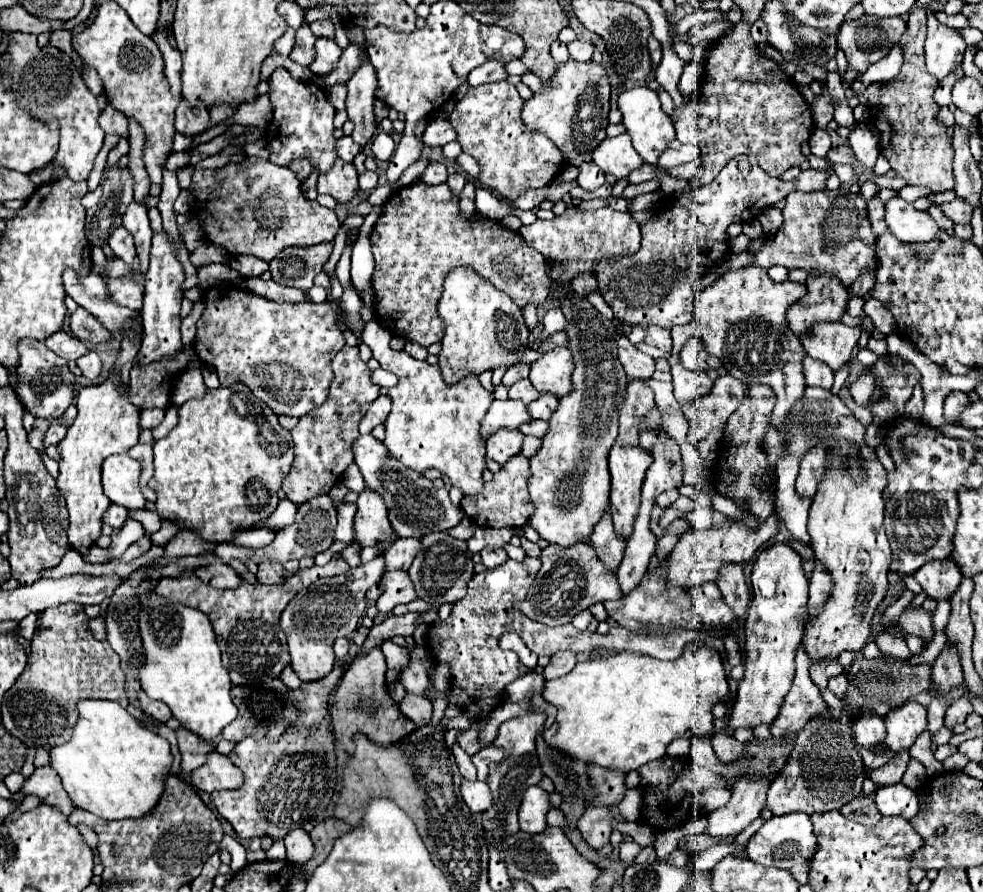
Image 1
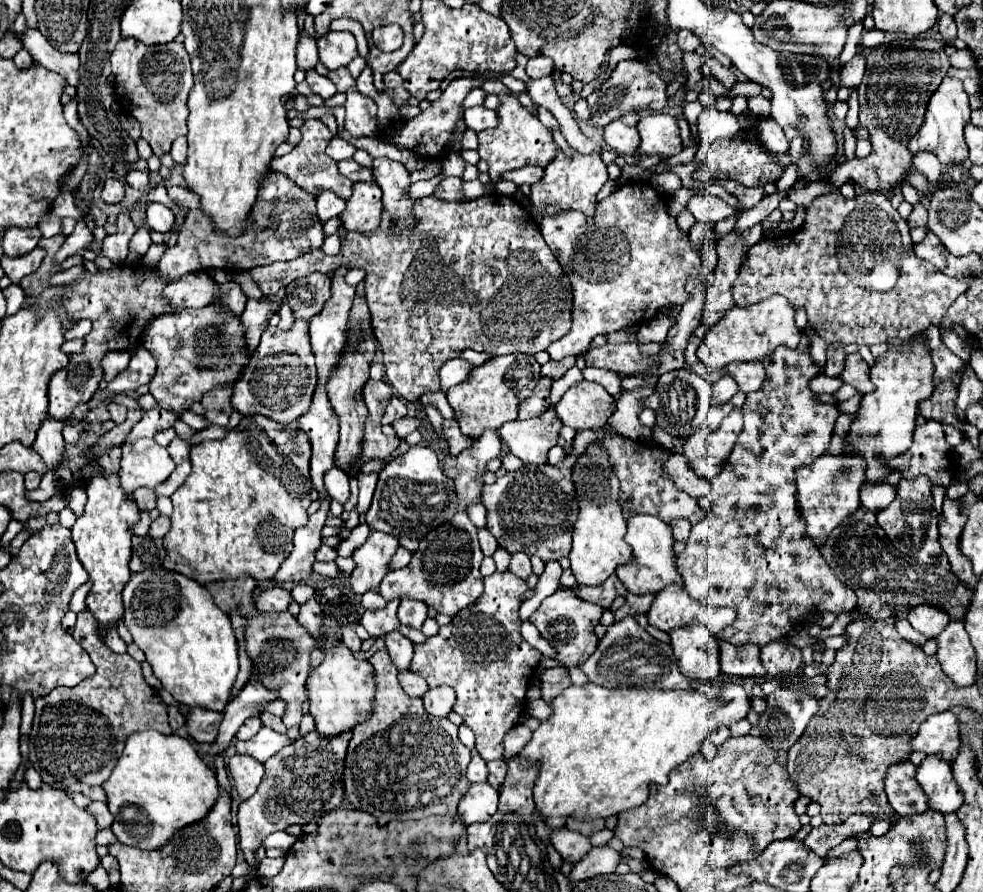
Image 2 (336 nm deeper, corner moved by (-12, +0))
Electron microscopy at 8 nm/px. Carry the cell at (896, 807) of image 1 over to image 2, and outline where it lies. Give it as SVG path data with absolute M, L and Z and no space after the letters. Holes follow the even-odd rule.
M929 755L917 767L917 783L929 797L929 809L953 813L963 803L963 793L953 781L951 767L937 755Z

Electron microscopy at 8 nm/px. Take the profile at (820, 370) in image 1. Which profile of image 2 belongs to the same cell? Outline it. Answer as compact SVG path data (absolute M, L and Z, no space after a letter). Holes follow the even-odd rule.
M825 373L817 375L817 377L811 381L811 389L813 389L817 395L837 393L841 385L843 385L843 381L841 381L839 377L829 377L829 375L825 375Z

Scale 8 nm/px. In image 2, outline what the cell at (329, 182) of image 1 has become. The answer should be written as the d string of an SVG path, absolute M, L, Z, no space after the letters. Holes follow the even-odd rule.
M353 183L353 193L341 213L347 231L371 233L381 221L381 189L377 183Z

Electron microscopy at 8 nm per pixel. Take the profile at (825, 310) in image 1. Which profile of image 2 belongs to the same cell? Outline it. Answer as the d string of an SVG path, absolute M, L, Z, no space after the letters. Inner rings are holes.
M781 347L779 353L765 357L763 365L765 381L761 389L747 393L747 399L741 407L745 427L739 433L739 439L723 471L715 477L715 481L711 481L713 489L709 497L713 507L707 511L701 523L691 527L687 547L675 559L677 571L683 577L683 585L693 599L699 599L703 605L731 605L737 609L735 623L717 635L719 639L731 641L733 645L763 645L775 641L777 637L787 637L793 629L805 625L815 613L831 611L839 615L857 607L855 593L837 581L837 575L833 569L829 569L819 549L813 549L813 545L801 537L797 503L795 509L791 505L795 497L795 469L821 457L829 445L839 409L831 403L821 403L811 391L809 383L821 373L821 367L817 361L813 361L809 351Z

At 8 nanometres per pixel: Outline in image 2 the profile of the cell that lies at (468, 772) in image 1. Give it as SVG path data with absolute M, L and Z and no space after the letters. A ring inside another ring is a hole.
M473 755L471 757L471 763L467 767L467 779L473 783L473 781L487 781L487 765L485 761L479 757L479 755Z

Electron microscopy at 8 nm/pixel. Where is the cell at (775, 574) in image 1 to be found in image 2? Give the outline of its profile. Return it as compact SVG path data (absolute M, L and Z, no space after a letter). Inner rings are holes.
M821 455L807 467L797 469L797 505L799 515L805 521L805 539L813 541L817 549L821 549L831 531L837 529L847 517L857 511L859 505L859 489L863 485L865 461L861 457L845 457L845 455Z

